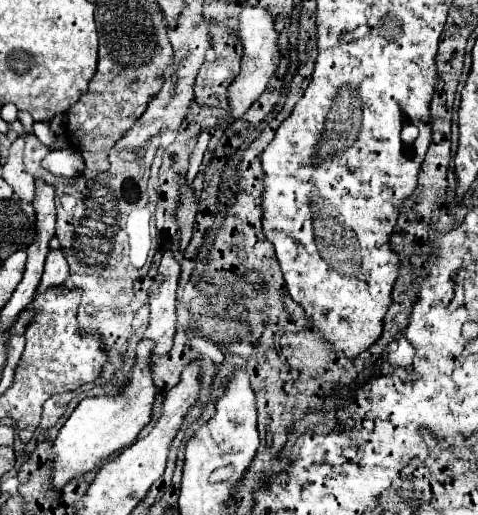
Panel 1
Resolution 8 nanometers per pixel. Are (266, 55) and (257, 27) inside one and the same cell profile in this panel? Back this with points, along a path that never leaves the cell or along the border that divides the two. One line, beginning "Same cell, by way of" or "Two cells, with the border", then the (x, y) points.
Same cell, by way of (256, 42)

